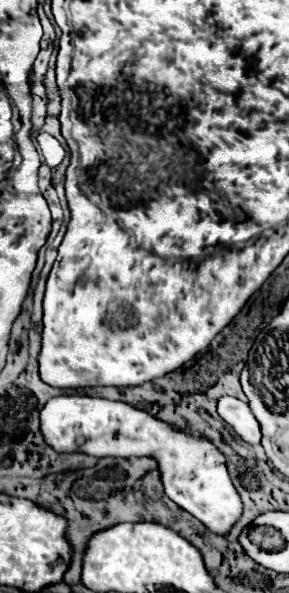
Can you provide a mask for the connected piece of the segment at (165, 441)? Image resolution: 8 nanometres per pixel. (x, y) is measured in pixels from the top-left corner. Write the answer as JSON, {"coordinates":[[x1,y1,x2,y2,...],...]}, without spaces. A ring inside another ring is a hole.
{"coordinates":[[59,395,47,401,45,409,39,415,39,427,43,433,43,439,47,445,51,445,57,453,87,453,93,457,141,457,151,455,157,459,161,481,165,487,165,495,175,501,179,507,189,511,193,517,197,517,209,531,215,535,227,535,231,527,241,519,243,515,243,503,237,493,237,489,231,483,231,477,225,467,225,457,221,451,203,437,191,437,179,429,169,427,163,421,157,421,149,413,141,409,133,409,127,403,121,401,109,401,109,399,95,399,95,397,79,397,79,395]]}

